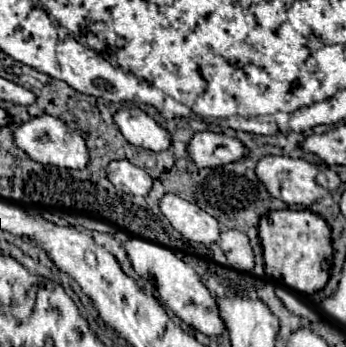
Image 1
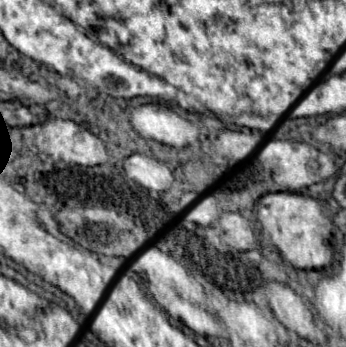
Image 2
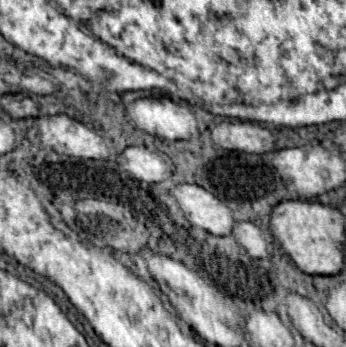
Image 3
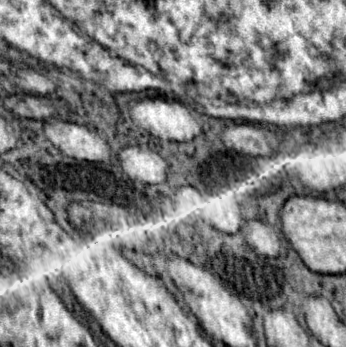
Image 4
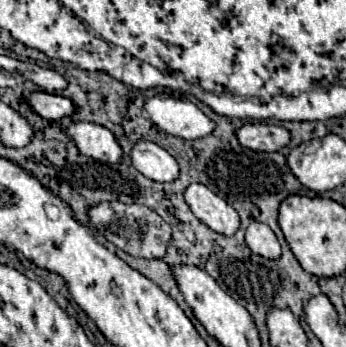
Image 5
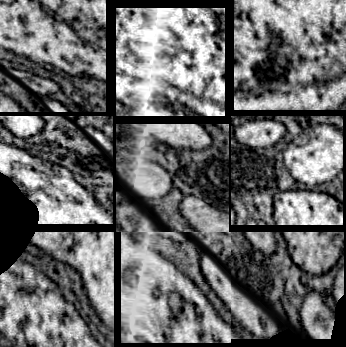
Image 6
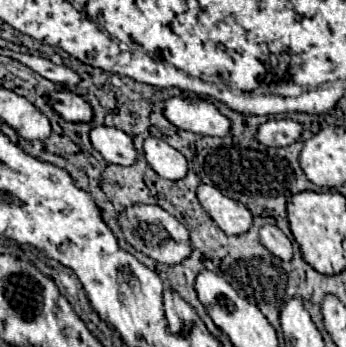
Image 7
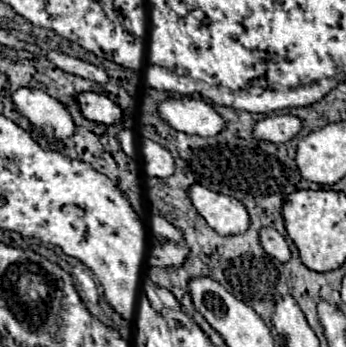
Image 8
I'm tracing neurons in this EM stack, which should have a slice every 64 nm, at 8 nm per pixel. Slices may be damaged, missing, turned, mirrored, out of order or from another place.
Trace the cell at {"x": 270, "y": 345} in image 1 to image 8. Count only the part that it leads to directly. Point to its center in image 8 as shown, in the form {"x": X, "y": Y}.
{"x": 302, "y": 345}

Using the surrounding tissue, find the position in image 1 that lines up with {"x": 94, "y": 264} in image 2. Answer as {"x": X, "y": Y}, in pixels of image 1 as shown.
{"x": 89, "y": 241}

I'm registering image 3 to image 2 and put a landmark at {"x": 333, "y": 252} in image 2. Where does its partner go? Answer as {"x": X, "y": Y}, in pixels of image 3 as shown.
{"x": 341, "y": 259}

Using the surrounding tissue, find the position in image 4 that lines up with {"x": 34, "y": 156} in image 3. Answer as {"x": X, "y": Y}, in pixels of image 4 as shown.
{"x": 28, "y": 158}

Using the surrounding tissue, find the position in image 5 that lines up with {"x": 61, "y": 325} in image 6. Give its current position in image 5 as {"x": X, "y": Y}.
{"x": 57, "y": 328}

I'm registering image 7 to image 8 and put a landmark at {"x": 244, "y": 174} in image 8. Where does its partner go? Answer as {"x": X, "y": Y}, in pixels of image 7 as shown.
{"x": 254, "y": 174}

